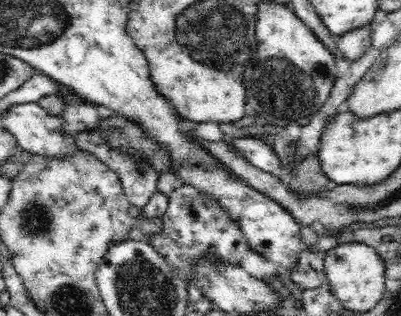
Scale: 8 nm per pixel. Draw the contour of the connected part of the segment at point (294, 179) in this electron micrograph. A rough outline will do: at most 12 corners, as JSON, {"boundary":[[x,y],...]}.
{"boundary":[[318,155],[297,162],[288,188],[318,195],[329,180]]}

